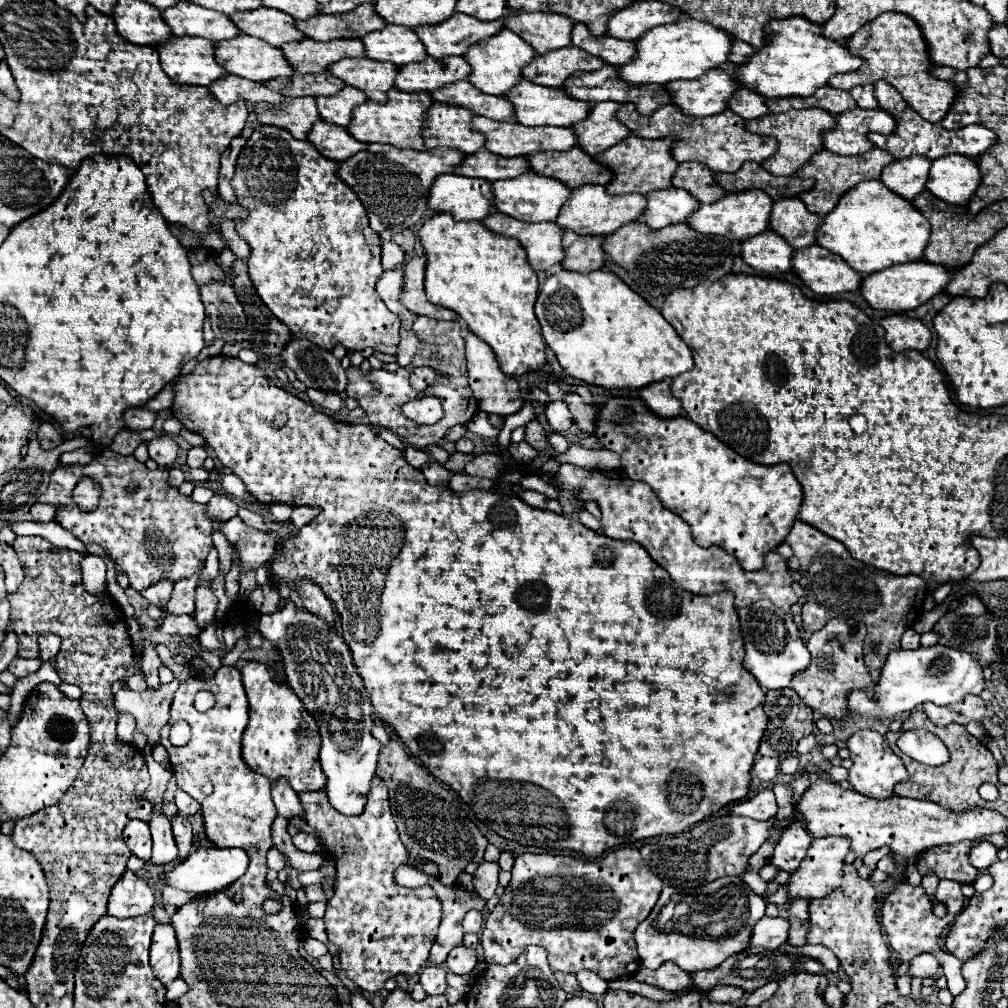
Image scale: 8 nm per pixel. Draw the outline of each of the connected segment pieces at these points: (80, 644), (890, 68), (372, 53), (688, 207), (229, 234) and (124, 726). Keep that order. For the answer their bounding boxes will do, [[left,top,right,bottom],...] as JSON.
[[8,536,134,690],[830,12,958,122],[362,26,428,66],[642,188,700,230],[220,220,250,262],[118,714,136,742]]

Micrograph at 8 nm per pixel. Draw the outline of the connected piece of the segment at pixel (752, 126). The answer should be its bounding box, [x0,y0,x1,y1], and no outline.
[744,108,834,176]

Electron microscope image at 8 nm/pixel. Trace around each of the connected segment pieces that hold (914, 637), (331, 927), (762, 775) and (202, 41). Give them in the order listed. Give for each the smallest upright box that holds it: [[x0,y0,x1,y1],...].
[[902,628,920,650],[300,776,440,992],[752,758,780,780],[156,36,226,86]]

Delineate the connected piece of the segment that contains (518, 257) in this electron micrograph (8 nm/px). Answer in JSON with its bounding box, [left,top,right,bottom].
[420,214,546,376]

